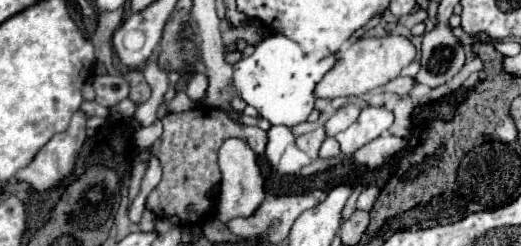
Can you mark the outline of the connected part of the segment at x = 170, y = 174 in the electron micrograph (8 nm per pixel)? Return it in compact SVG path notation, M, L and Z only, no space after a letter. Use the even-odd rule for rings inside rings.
M198 106L194 110L182 112L182 114L166 114L162 118L164 132L162 136L152 144L152 152L160 158L164 176L162 182L150 192L148 196L148 210L152 210L156 216L174 216L178 214L182 222L200 222L204 214L214 212L214 198L208 196L210 186L220 182L220 170L216 164L216 154L222 142L230 136L238 136L248 140L252 150L256 154L264 154L266 146L266 132L256 126L244 126L234 120L230 120L222 110L210 108L210 106ZM192 204L194 210L188 214L186 206Z

